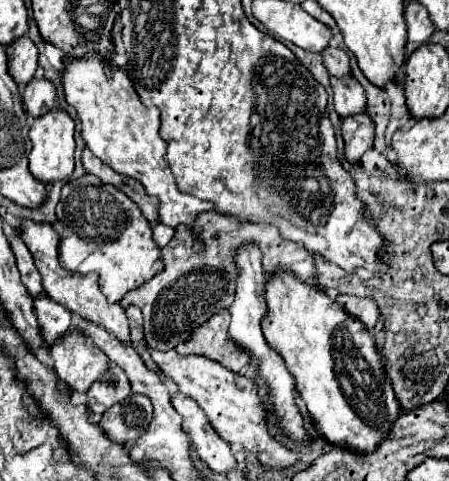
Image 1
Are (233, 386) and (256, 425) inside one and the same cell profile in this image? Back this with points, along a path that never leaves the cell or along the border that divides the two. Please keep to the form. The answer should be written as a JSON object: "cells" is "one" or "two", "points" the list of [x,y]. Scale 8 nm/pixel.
{"cells":"one","points":[[250,426]]}

